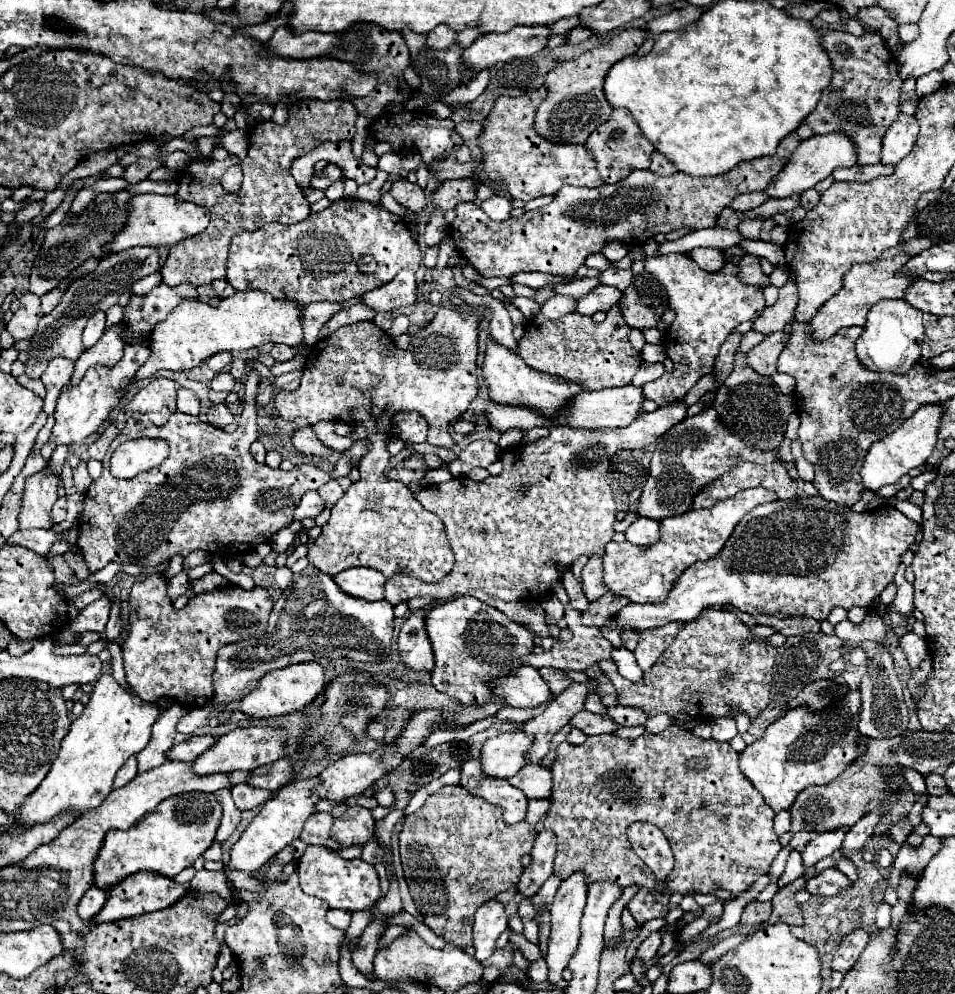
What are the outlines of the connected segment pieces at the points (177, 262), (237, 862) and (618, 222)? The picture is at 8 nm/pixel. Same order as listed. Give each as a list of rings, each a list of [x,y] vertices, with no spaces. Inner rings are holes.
[[[348,100],[300,102],[300,106],[296,104],[290,108],[286,126],[278,126],[272,120],[266,120],[266,122],[260,122],[250,132],[248,156],[244,160],[236,156],[228,156],[224,162],[206,160],[206,158],[192,160],[190,166],[180,174],[176,198],[208,208],[210,226],[204,232],[192,238],[186,238],[170,248],[170,254],[164,266],[160,268],[162,282],[168,286],[178,286],[182,282],[202,286],[218,278],[226,278],[228,246],[234,234],[240,234],[244,230],[258,230],[260,226],[272,224],[272,222],[296,224],[308,218],[310,214],[308,200],[304,200],[302,188],[292,178],[290,166],[298,156],[304,156],[306,152],[314,150],[326,140],[330,142],[352,140],[356,134],[354,122],[356,122],[356,110]],[[232,164],[238,164],[244,174],[242,188],[236,194],[228,194],[220,184],[220,176]]]
[[[306,778],[306,780],[290,782],[288,786],[278,790],[278,794],[262,806],[262,810],[254,816],[254,820],[248,824],[248,828],[240,836],[240,840],[232,846],[228,866],[242,868],[244,872],[252,874],[252,872],[260,870],[260,866],[268,864],[268,860],[272,856],[276,856],[276,852],[280,852],[284,846],[292,844],[300,836],[304,822],[314,814],[314,806],[322,800],[320,796],[314,794],[316,784],[320,784],[320,778]]]
[[[792,132],[780,142],[776,156],[742,162],[728,174],[714,178],[692,178],[684,172],[660,176],[652,170],[636,170],[612,186],[562,186],[552,204],[504,222],[490,220],[474,202],[462,202],[456,206],[456,218],[450,224],[448,234],[452,236],[456,250],[486,278],[512,278],[518,272],[574,276],[586,256],[600,252],[606,242],[618,240],[640,246],[654,234],[666,234],[678,228],[714,228],[720,212],[728,208],[738,194],[760,192],[772,184],[772,178],[780,174],[800,142],[800,136]]]

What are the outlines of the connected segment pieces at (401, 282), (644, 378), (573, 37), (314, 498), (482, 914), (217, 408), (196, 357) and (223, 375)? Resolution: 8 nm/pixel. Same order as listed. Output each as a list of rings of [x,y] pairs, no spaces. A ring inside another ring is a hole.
[[[402,270],[386,286],[380,286],[380,288],[372,290],[370,294],[364,294],[362,302],[376,310],[374,322],[382,330],[388,330],[390,322],[392,322],[392,310],[396,310],[400,306],[410,306],[416,302],[416,298],[418,298],[416,276],[410,270]]]
[[[642,362],[638,372],[634,374],[632,384],[634,386],[644,386],[646,382],[652,382],[656,378],[660,378],[664,374],[664,364],[650,364],[650,362]]]
[[[580,24],[578,28],[570,30],[570,38],[568,38],[568,42],[570,42],[570,44],[578,44],[578,42],[582,42],[582,40],[588,40],[590,36],[592,36],[592,30],[590,30],[588,26]]]
[[[308,492],[304,494],[304,498],[300,500],[294,520],[304,520],[304,518],[316,518],[320,512],[324,510],[324,500],[320,498],[318,492]]]
[[[488,900],[476,910],[474,918],[474,958],[478,962],[484,962],[492,956],[496,950],[498,936],[508,928],[508,918],[504,914],[504,906],[496,900]]]
[[[212,404],[206,416],[208,416],[208,422],[216,428],[224,428],[226,424],[230,424],[234,420],[234,416],[230,414],[230,410],[224,404]]]
[[[248,290],[236,292],[220,300],[214,308],[206,302],[182,302],[164,322],[156,324],[152,332],[152,352],[146,364],[138,370],[136,380],[152,376],[156,370],[192,370],[208,360],[212,354],[228,350],[240,352],[260,348],[264,344],[296,346],[302,342],[302,304],[286,298],[272,298],[268,292]]]
[[[220,372],[220,374],[216,374],[216,378],[212,380],[212,390],[226,390],[226,392],[230,392],[232,388],[234,388],[234,376],[230,374],[230,372]]]

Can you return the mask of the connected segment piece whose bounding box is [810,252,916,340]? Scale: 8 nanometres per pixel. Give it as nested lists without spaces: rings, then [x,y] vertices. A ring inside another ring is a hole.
[[[900,252],[894,258],[888,260],[876,260],[870,264],[856,264],[852,270],[844,276],[844,286],[838,294],[834,294],[822,308],[820,312],[810,320],[812,326],[812,338],[814,340],[826,340],[834,336],[842,326],[864,326],[868,310],[882,298],[904,298],[906,288],[916,280],[912,276],[902,276],[900,270],[902,266],[910,260],[908,254]]]

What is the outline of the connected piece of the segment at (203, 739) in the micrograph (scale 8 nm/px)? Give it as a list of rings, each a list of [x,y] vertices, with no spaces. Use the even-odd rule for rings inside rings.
[[[192,736],[186,742],[180,742],[180,744],[172,746],[172,750],[168,750],[166,758],[168,760],[192,762],[202,754],[202,750],[208,750],[208,746],[212,746],[212,742],[216,742],[214,736]]]

